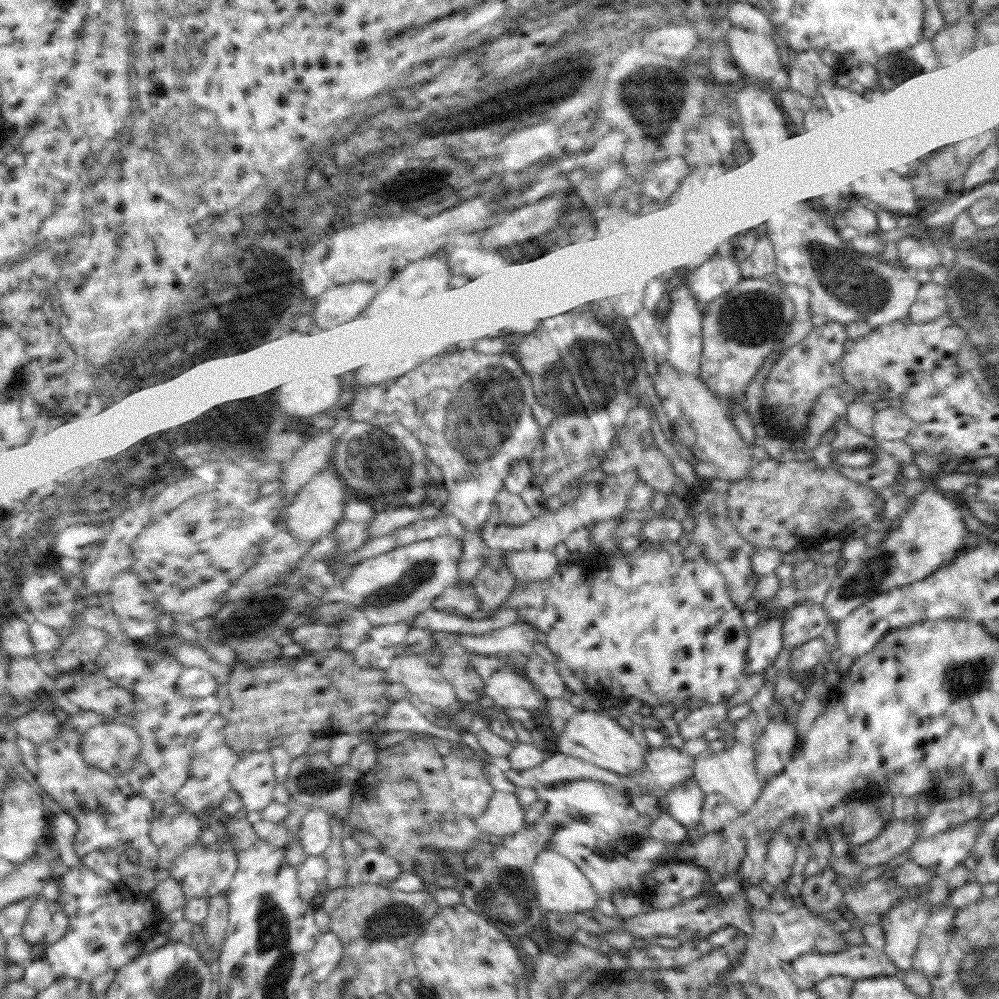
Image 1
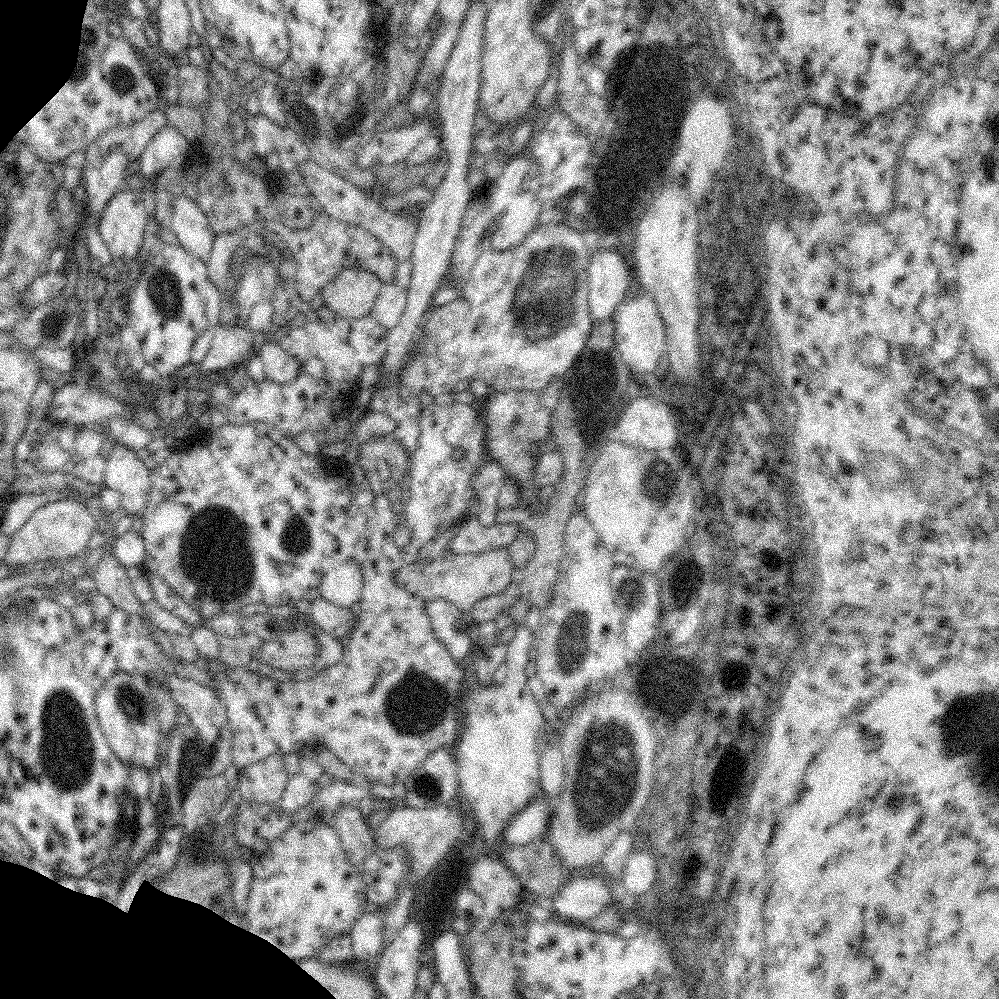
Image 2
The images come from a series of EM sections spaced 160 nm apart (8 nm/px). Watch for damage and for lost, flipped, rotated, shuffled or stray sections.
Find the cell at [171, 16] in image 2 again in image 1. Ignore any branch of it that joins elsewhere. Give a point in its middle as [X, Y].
[325, 957]

